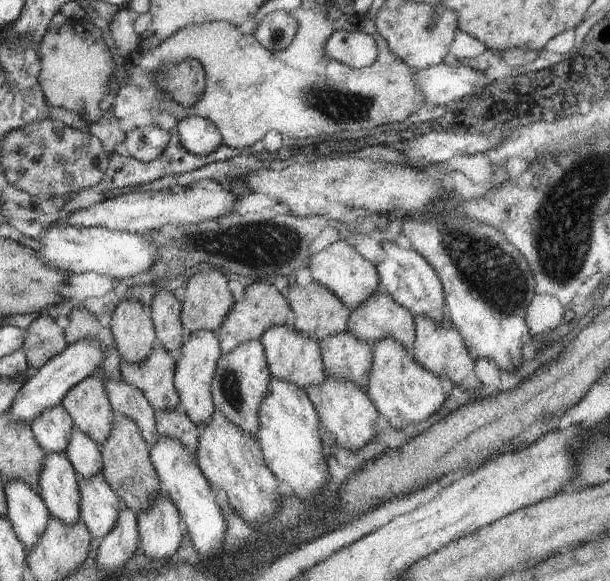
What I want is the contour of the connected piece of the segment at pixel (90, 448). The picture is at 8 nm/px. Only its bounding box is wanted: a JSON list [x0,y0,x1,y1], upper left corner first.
[65,426,102,480]

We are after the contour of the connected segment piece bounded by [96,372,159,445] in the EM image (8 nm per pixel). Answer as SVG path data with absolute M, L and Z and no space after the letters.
M103 373L96 376L103 380L110 404L117 415L126 416L137 424L144 440L156 444L158 430L154 420L155 408L152 403L136 388L124 380L110 380Z

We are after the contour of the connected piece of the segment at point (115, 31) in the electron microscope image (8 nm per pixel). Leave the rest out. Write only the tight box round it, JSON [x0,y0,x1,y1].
[108,7,139,59]

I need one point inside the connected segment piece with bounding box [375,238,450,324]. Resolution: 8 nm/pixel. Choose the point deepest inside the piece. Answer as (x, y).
(403, 274)

